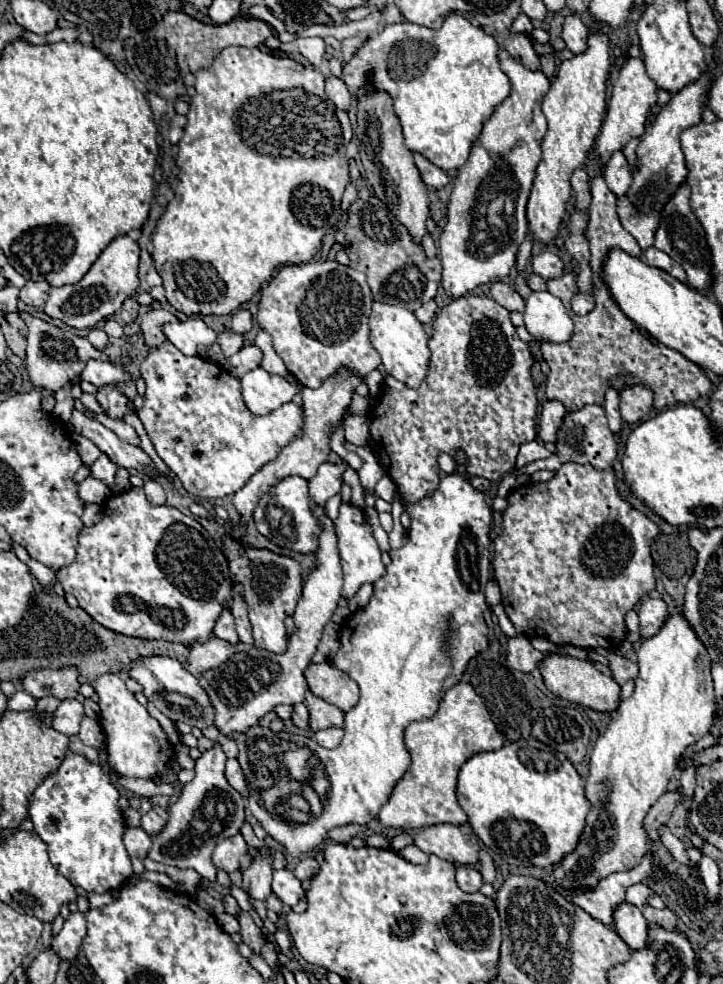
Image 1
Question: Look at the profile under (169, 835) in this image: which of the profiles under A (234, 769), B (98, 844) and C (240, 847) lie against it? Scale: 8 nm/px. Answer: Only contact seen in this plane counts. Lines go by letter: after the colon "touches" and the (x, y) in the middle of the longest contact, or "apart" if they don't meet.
A: touches (229, 782)
B: apart
C: touches (216, 845)

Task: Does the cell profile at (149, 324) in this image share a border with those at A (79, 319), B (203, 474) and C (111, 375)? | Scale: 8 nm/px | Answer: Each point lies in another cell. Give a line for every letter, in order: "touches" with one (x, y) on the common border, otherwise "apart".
A: apart
B: touches (158, 345)
C: apart

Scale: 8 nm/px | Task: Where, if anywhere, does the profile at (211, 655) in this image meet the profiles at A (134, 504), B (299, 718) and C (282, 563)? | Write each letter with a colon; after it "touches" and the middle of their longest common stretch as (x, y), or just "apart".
A: touches (201, 642)
B: apart
C: apart

